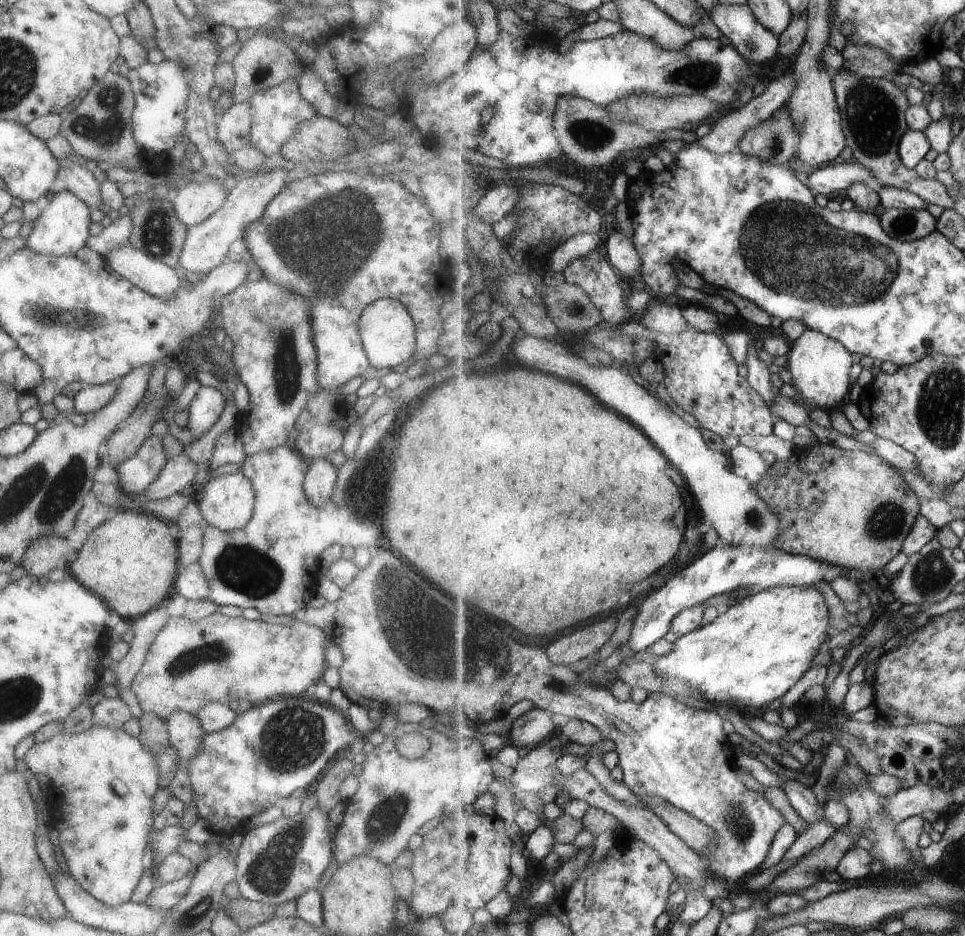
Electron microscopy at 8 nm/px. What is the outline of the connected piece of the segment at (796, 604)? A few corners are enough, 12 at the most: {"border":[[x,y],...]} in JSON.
{"border":[[813,587],[758,589],[653,668],[765,709],[831,632]]}

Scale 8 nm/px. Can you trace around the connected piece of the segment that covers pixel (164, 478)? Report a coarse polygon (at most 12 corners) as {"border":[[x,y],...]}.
{"border":[[183,452],[145,488],[145,501],[189,489],[196,464]]}

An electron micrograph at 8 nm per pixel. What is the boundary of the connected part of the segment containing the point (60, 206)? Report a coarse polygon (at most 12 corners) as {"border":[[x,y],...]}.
{"border":[[57,185],[22,247],[39,256],[80,250],[89,207]]}

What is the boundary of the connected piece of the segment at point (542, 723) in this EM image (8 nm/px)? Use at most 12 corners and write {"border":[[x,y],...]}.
{"border":[[534,709],[515,720],[501,742],[540,747],[558,734],[551,712]]}

